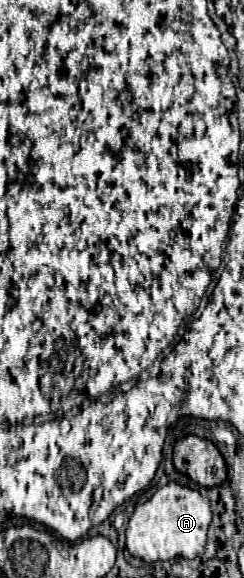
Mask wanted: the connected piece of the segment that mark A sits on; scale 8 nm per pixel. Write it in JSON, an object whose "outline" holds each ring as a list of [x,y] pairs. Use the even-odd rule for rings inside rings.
{"outline":[[[169,483],[143,505],[137,505],[127,523],[127,551],[145,561],[169,561],[175,557],[193,559],[203,553],[207,541],[207,527],[211,523],[209,501],[189,487]]]}

